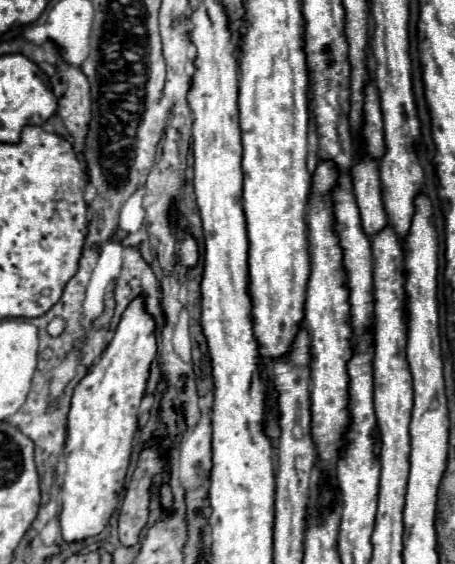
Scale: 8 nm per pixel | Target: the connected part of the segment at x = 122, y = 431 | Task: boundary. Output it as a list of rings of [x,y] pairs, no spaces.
[[[142,297],[134,299],[114,333],[104,355],[76,385],[68,413],[68,439],[64,445],[64,479],[60,529],[66,543],[100,535],[116,509],[118,495],[130,463],[132,443],[138,431],[136,411],[144,397],[150,363],[156,357],[154,321],[144,309]]]

